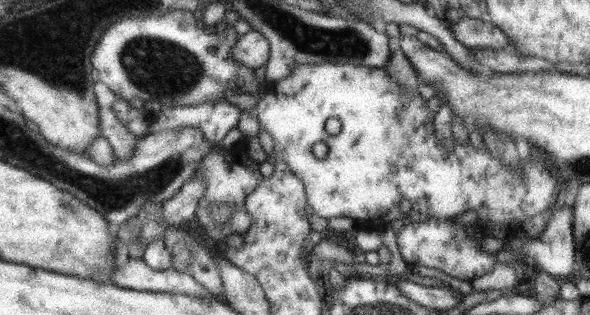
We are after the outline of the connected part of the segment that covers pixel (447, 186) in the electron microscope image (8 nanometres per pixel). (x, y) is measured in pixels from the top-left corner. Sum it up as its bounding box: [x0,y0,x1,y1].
[248,63,559,239]

